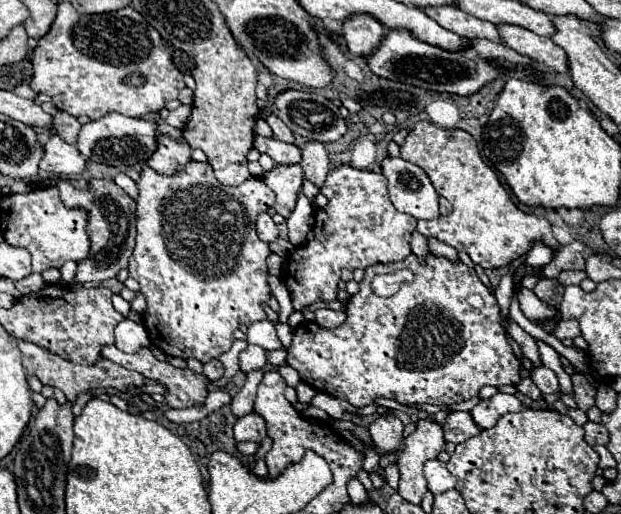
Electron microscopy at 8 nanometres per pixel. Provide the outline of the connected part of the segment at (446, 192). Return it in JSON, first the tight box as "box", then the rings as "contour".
{"box":[400,122,562,270],"contour":[[[418,122],[414,126],[414,130],[406,136],[404,144],[400,146],[400,156],[416,166],[420,166],[428,178],[432,180],[432,186],[436,188],[438,196],[444,196],[446,200],[452,202],[454,210],[452,214],[448,214],[446,218],[434,218],[434,220],[418,220],[416,230],[426,236],[426,238],[438,238],[440,242],[454,246],[460,252],[466,252],[474,264],[482,266],[484,270],[492,270],[492,268],[502,268],[508,266],[510,262],[514,262],[516,258],[524,256],[536,242],[542,242],[546,246],[550,246],[554,252],[558,252],[562,248],[562,244],[556,242],[556,238],[552,236],[552,226],[546,218],[542,216],[534,216],[528,212],[522,212],[510,198],[510,194],[504,190],[504,186],[500,184],[498,176],[482,162],[480,152],[476,148],[474,138],[464,132],[464,130],[446,130],[446,128],[438,128],[432,122]]]}

